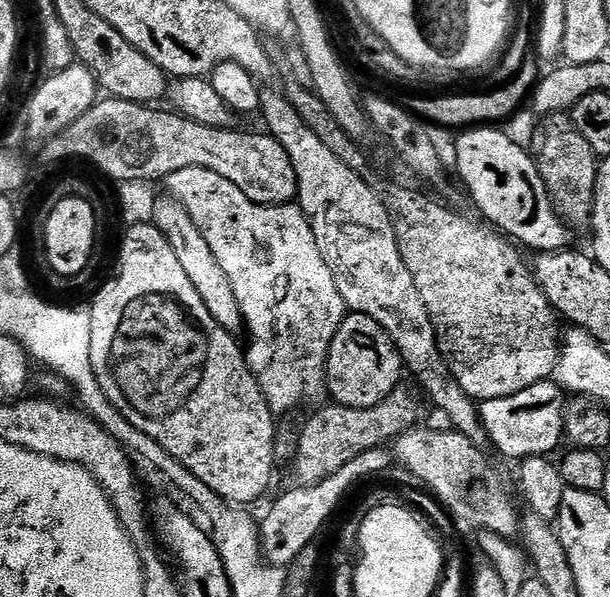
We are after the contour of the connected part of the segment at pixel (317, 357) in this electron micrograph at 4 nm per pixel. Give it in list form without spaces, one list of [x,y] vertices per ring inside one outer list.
[[[203,168],[176,170],[176,174],[166,177],[164,184],[170,187],[169,195],[186,207],[200,234],[208,238],[208,246],[212,246],[216,262],[224,266],[224,274],[228,274],[228,282],[232,282],[246,332],[250,334],[246,360],[258,379],[269,408],[276,416],[282,416],[307,399],[314,400],[323,395],[330,343],[346,319],[348,309],[340,290],[336,290],[334,272],[324,262],[320,246],[316,246],[312,226],[299,205],[294,202],[277,206],[257,204],[240,194],[228,178],[220,178],[220,174],[212,174],[212,170]]]

